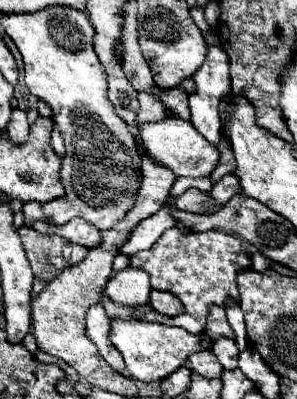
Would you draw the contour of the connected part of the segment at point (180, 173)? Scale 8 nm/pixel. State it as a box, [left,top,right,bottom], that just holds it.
[136,115,220,177]

